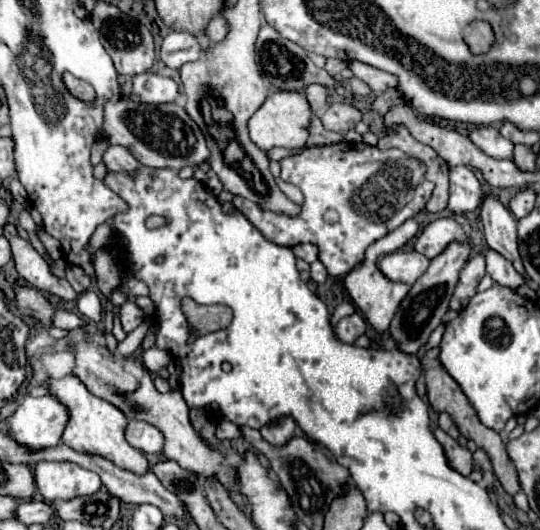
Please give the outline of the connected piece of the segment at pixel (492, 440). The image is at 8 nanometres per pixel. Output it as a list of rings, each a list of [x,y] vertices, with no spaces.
[[[436,347],[436,349],[430,349],[430,351],[426,353],[426,357],[422,359],[422,367],[424,367],[424,371],[426,371],[426,387],[428,387],[428,401],[430,401],[430,405],[432,405],[438,413],[440,413],[440,411],[446,411],[446,413],[452,415],[452,419],[456,421],[460,433],[462,433],[464,437],[472,439],[480,449],[484,449],[484,451],[490,455],[492,467],[494,467],[494,475],[498,477],[498,481],[502,483],[502,487],[506,489],[506,493],[516,495],[516,493],[520,491],[520,481],[518,481],[518,475],[516,475],[516,469],[514,469],[512,461],[508,459],[508,453],[506,453],[506,447],[504,447],[504,441],[502,441],[500,433],[496,433],[494,429],[486,427],[486,425],[478,419],[474,407],[470,405],[470,401],[466,399],[466,395],[462,393],[462,389],[458,387],[458,383],[442,369],[440,361],[436,359],[436,355],[438,355],[438,347]]]

